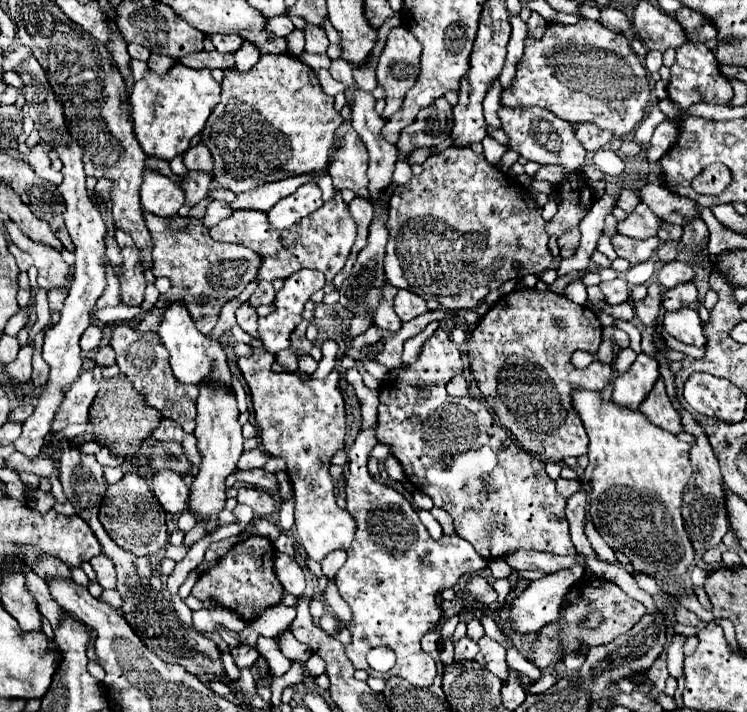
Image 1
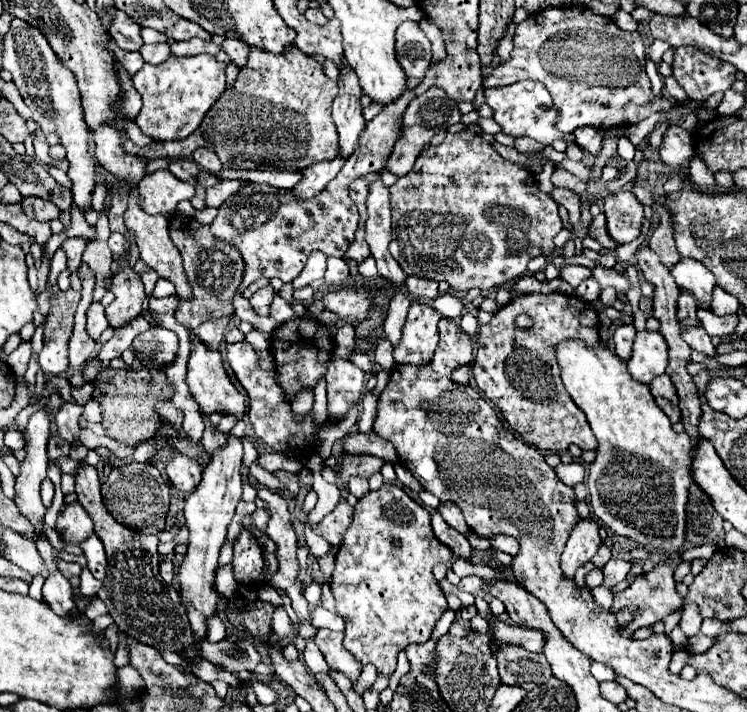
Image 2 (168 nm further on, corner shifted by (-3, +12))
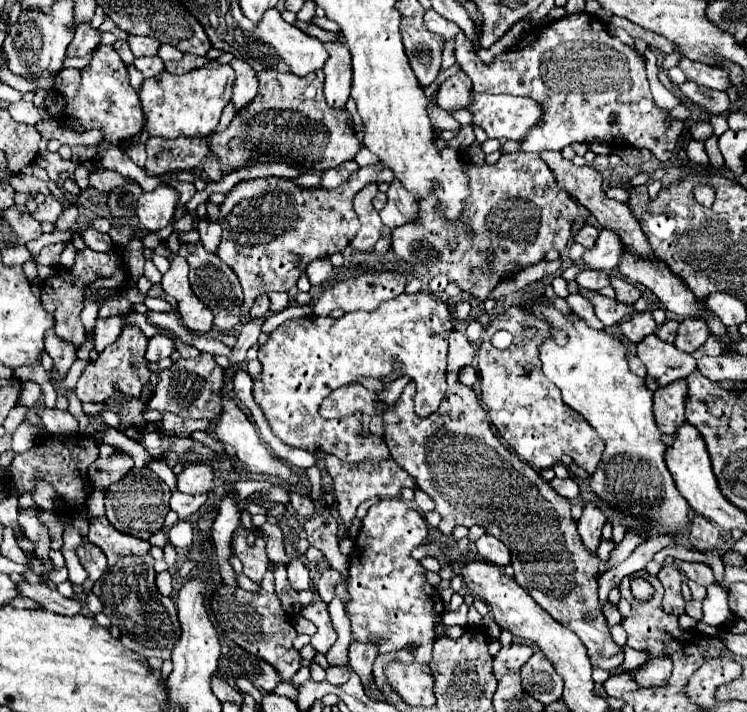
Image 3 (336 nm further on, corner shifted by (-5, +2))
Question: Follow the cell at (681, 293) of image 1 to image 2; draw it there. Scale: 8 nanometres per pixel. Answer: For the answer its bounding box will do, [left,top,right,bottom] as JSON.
[678,292,698,324]

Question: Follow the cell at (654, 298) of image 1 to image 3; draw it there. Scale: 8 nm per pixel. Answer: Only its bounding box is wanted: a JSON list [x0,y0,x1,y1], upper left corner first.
[620,310,658,344]

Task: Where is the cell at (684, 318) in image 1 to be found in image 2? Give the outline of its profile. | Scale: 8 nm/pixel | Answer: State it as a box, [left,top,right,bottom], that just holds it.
[682,326,714,356]

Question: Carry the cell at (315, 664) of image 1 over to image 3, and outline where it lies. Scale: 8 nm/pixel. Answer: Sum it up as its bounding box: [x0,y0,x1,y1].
[284,540,310,592]

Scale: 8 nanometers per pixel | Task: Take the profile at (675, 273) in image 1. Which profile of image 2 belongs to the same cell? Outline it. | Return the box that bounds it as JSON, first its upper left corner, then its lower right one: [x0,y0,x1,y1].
[670,258,716,304]

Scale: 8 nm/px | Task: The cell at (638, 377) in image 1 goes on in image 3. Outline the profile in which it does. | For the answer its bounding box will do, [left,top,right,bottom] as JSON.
[636,334,696,390]

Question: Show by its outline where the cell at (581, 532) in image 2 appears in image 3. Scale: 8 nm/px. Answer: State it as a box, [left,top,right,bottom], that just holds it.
[578,502,606,554]

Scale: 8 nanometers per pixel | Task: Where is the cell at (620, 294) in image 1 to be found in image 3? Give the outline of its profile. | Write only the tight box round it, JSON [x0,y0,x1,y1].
[576,270,610,290]

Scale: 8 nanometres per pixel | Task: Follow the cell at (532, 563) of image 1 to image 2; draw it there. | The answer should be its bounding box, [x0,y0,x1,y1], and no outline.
[490,534,520,556]

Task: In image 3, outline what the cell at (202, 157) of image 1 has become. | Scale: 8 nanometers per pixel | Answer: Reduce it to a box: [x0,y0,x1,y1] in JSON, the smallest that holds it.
[204,160,222,182]

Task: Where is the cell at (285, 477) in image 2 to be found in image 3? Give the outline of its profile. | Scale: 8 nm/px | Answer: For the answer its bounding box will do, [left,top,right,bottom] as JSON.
[290,494,316,518]

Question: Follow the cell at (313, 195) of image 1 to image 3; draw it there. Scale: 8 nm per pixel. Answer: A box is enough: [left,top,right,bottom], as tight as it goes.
[322,160,358,188]

